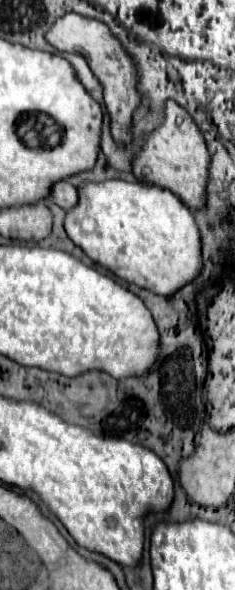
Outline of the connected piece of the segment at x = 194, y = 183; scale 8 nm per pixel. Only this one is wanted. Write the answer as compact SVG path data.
M166 100L164 118L148 136L144 136L144 146L132 160L132 172L142 182L168 188L178 198L182 198L184 204L192 208L202 208L208 164L210 156L198 126L192 122L188 112L182 110L174 100Z

